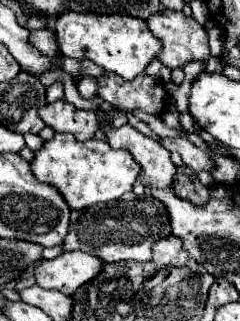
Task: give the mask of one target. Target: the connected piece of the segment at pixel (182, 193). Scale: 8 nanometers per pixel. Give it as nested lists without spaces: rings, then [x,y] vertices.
[[[178,172],[174,176],[172,190],[176,192],[178,198],[184,198],[184,200],[196,204],[196,206],[206,204],[208,198],[210,198],[210,188],[206,188],[204,184],[200,184],[200,180],[196,176],[188,176],[184,172]]]

